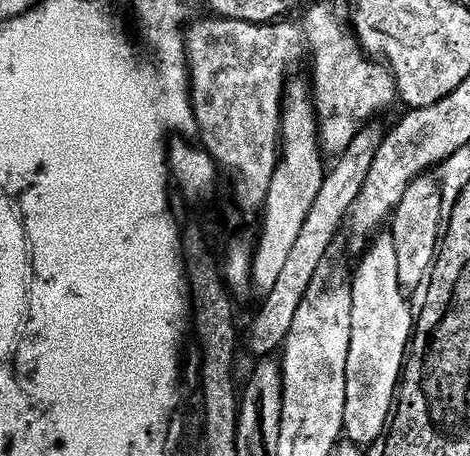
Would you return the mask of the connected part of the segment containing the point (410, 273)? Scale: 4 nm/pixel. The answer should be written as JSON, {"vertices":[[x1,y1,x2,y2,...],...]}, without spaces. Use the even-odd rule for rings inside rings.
{"vertices":[[424,174,411,182,392,216,392,226,395,258,399,260,399,282,406,293,412,294,418,283,422,281,422,277,425,277,426,272,433,267,438,257,439,241,443,236,441,186,436,175]]}

